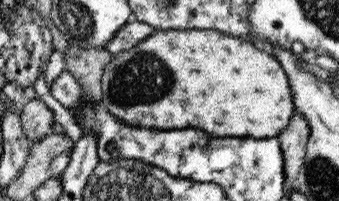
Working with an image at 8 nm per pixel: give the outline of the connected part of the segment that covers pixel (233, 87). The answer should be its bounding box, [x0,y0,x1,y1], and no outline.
[101,29,296,139]

